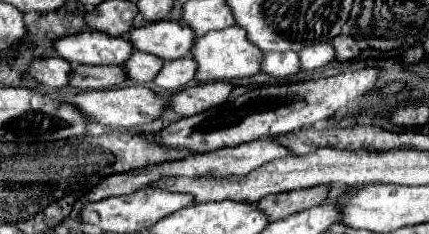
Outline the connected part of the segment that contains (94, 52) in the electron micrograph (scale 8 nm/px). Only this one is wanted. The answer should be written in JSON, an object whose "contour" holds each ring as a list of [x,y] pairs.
{"contour":[[[83,31],[55,41],[57,55],[83,65],[123,65],[135,51],[131,41],[103,31]]]}

